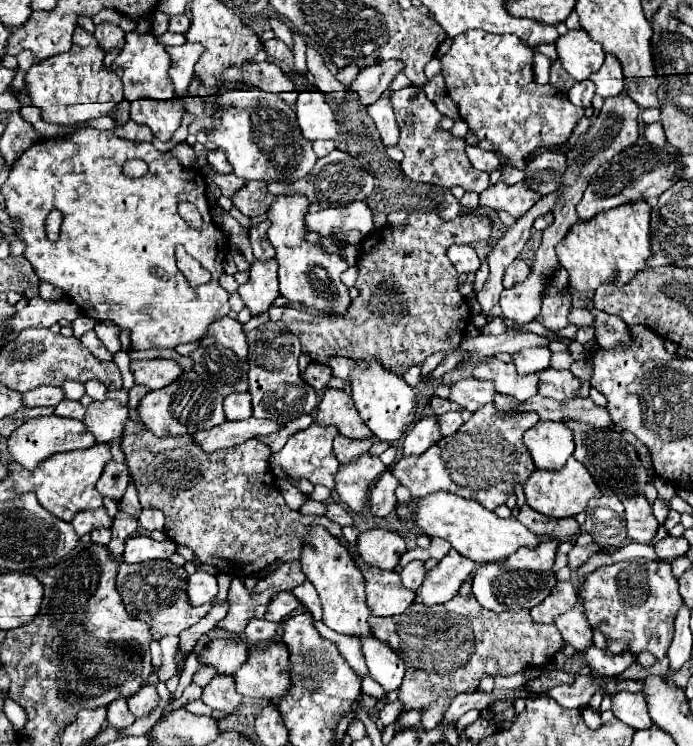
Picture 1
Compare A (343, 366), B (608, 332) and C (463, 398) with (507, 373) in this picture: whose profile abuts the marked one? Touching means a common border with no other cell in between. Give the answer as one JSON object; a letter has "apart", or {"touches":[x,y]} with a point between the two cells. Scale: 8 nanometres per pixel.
{"A":"apart","B":"apart","C":{"touches":[488,380]}}

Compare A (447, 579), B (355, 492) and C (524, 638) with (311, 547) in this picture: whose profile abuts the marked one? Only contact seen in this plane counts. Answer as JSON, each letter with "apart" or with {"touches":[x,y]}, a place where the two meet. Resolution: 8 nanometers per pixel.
{"A":"apart","B":"apart","C":{"touches":[370,626]}}

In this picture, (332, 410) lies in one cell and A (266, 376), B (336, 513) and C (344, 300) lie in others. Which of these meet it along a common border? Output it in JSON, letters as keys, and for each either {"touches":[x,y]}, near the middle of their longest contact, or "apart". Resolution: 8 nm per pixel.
{"A":{"touches":[318,405]},"B":"apart","C":"apart"}

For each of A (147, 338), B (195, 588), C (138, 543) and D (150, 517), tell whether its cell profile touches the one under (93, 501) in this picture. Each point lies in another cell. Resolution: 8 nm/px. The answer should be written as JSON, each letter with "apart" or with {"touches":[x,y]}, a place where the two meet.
{"A":"apart","B":"apart","C":"apart","D":"apart"}

